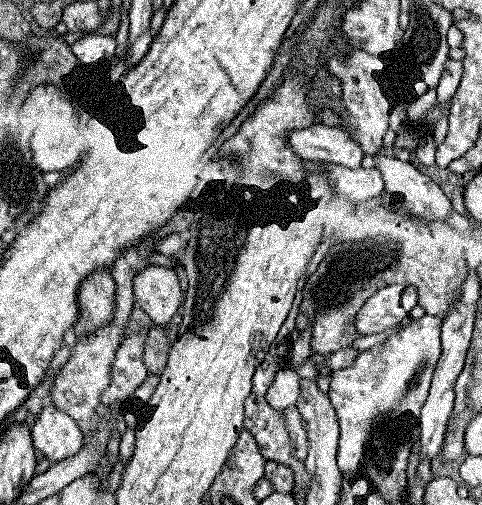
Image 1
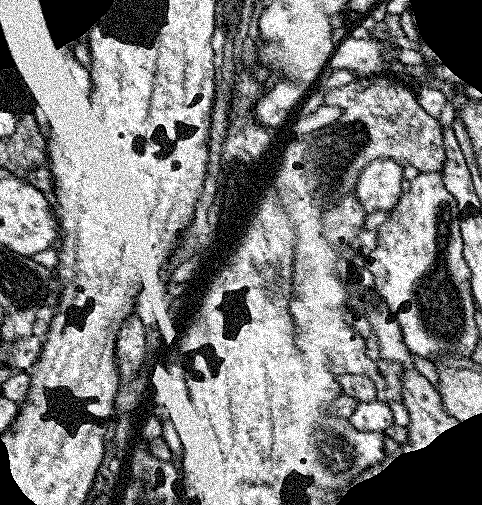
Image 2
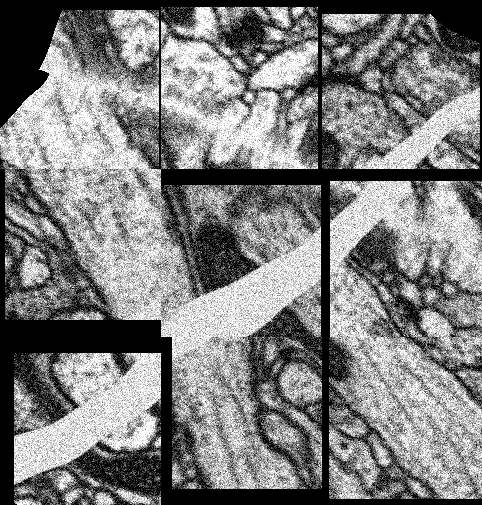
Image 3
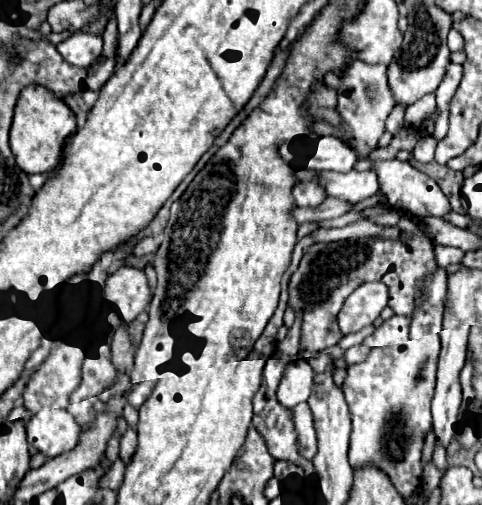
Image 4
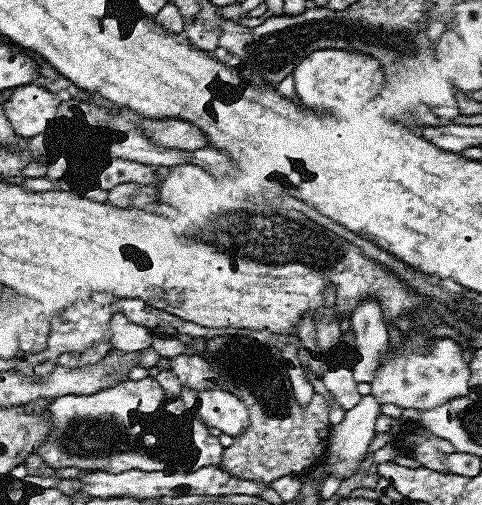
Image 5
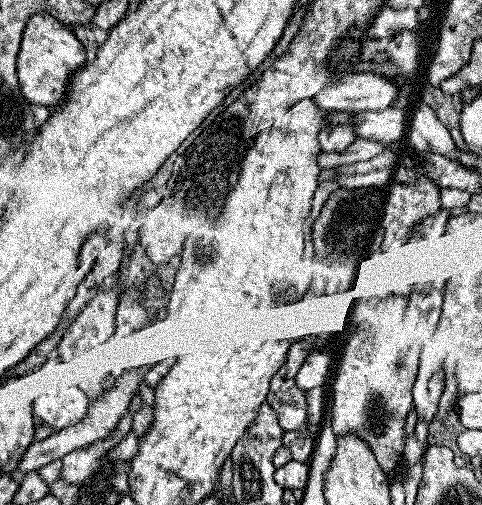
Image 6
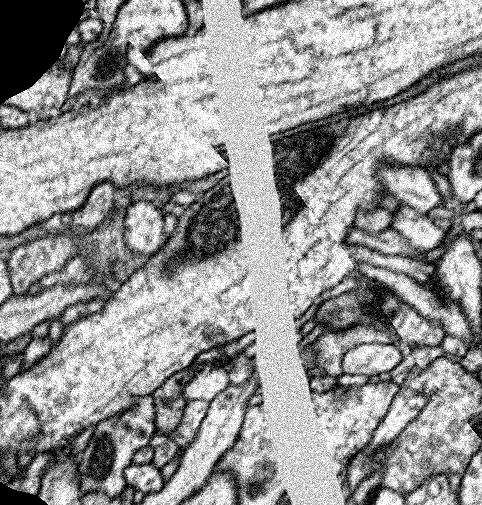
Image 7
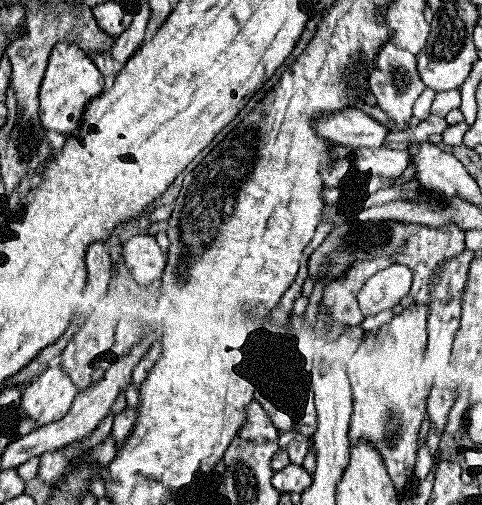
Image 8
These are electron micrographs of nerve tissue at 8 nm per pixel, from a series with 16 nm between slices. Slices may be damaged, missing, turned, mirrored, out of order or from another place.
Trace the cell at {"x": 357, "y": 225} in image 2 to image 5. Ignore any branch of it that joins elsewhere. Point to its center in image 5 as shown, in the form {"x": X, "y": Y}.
{"x": 194, "y": 372}

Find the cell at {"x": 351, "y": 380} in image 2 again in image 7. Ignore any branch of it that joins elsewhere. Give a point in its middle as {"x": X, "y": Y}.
{"x": 165, "y": 451}

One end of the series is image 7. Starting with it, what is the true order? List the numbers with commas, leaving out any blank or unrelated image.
7, 8, 6, 4, 1, 3, 5, 2

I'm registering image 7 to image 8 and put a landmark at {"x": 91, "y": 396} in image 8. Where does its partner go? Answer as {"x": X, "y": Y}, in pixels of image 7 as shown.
{"x": 22, "y": 306}

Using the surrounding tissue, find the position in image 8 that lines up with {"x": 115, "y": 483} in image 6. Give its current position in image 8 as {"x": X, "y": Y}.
{"x": 90, "y": 486}

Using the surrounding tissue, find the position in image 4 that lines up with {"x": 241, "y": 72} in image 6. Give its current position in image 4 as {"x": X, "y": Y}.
{"x": 228, "y": 113}

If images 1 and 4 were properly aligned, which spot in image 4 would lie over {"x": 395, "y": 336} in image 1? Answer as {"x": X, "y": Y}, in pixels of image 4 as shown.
{"x": 371, "y": 336}

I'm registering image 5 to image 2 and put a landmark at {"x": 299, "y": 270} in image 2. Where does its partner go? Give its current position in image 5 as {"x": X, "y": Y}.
{"x": 170, "y": 318}

